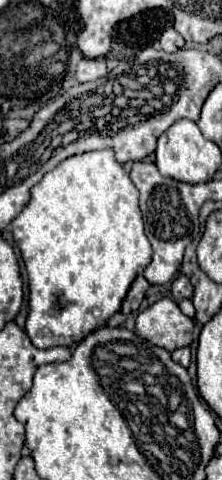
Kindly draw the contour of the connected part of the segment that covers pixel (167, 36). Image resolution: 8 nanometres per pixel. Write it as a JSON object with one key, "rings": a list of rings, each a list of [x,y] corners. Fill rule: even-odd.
{"rings":[[[167,28],[163,34],[161,34],[161,48],[165,50],[165,52],[177,52],[179,48],[183,48],[183,44],[185,44],[185,40],[173,30],[173,28]]]}

